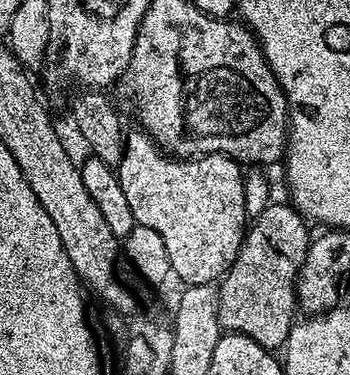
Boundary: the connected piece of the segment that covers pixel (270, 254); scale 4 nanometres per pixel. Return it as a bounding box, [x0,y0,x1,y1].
[218,204,310,352]

